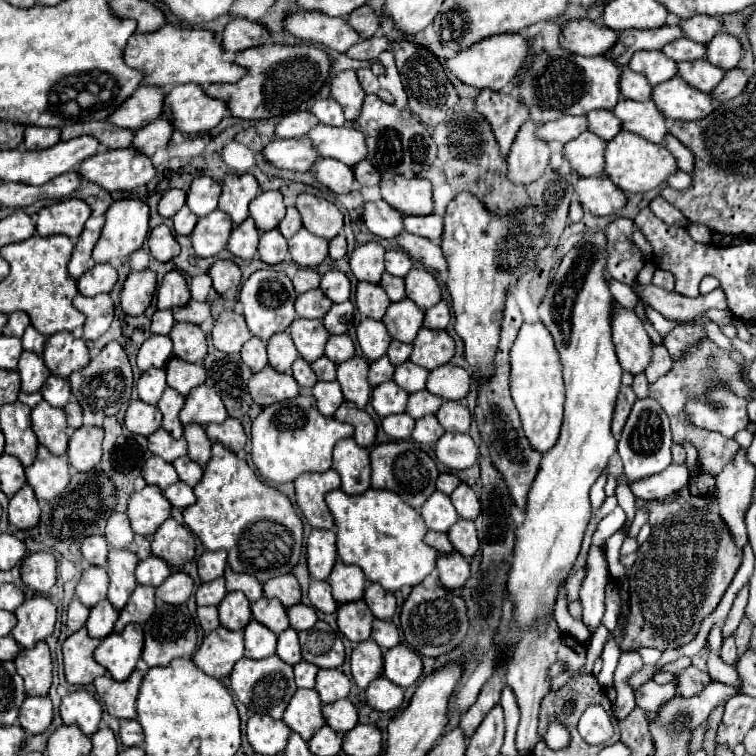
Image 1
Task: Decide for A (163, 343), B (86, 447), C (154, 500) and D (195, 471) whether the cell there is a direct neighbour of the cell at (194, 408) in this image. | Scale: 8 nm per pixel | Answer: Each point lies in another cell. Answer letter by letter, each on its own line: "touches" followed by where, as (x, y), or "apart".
A: apart
B: apart
C: apart
D: apart

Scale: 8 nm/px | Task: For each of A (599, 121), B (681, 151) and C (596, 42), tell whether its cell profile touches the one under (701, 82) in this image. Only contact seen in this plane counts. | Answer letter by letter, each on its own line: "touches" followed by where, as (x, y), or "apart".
A: apart
B: apart
C: apart

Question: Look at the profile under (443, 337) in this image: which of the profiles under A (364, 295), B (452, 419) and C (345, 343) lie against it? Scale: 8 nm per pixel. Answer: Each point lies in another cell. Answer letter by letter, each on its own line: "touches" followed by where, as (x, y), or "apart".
A: apart
B: apart
C: apart

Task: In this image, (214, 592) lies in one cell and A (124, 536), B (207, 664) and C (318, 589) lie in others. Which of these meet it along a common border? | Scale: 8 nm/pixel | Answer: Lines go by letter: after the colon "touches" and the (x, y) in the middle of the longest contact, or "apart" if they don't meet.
A: apart
B: apart
C: apart

